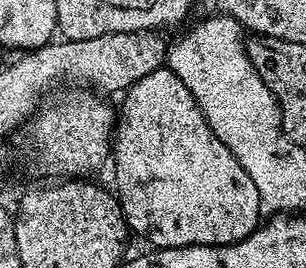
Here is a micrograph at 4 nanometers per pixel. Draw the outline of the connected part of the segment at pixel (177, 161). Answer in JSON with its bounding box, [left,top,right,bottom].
[111,67,263,249]

